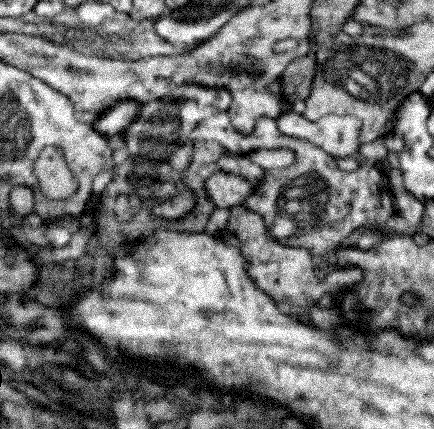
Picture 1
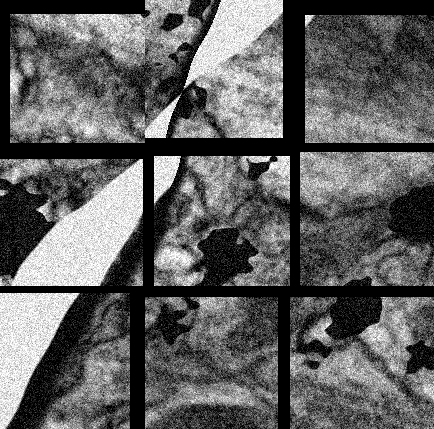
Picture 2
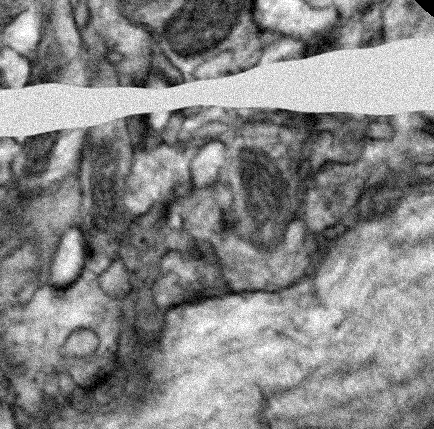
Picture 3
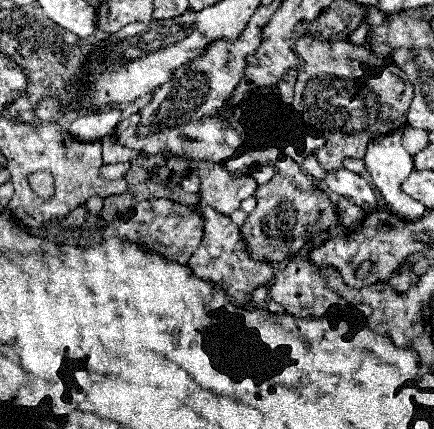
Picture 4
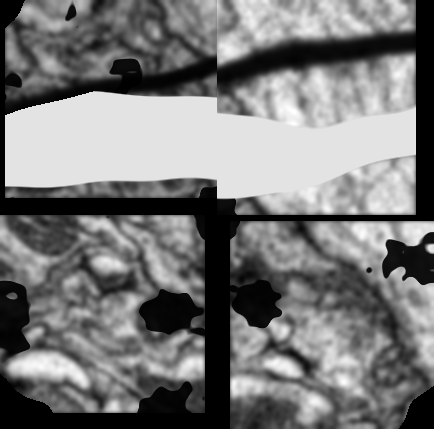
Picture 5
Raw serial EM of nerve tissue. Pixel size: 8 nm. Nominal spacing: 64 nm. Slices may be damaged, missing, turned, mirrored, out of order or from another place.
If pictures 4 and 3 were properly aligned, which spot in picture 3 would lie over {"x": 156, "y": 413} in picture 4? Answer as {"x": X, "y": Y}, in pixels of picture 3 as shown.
{"x": 329, "y": 400}

